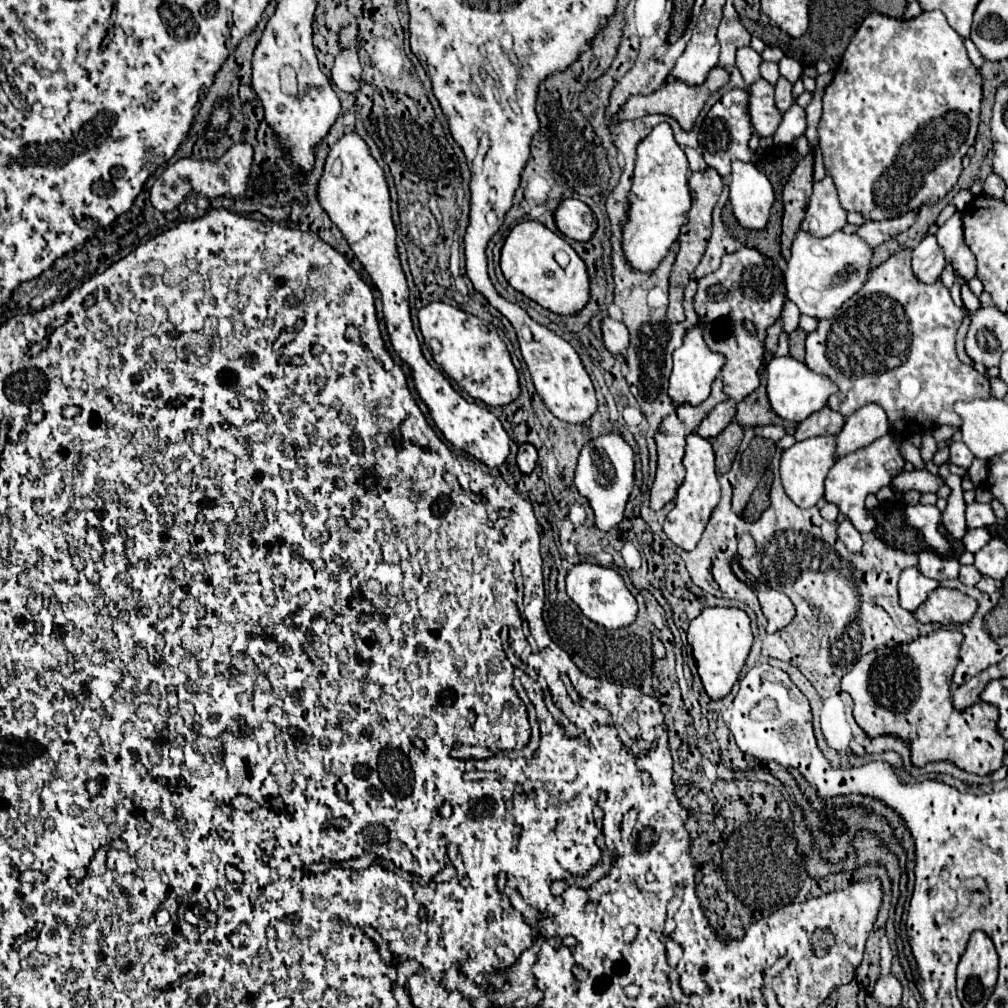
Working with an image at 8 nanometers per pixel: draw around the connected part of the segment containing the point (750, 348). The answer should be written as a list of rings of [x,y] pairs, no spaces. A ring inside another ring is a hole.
[[[741,248],[723,258],[721,268],[711,276],[699,280],[695,294],[695,310],[705,324],[705,340],[713,352],[725,356],[723,366],[723,394],[725,400],[717,404],[697,428],[703,438],[715,438],[735,418],[737,404],[759,386],[759,366],[763,362],[763,344],[767,328],[779,318],[785,298],[783,274],[773,260],[753,248]]]

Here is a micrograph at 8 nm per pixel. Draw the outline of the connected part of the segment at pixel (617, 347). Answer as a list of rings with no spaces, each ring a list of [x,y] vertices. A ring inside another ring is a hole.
[[[605,318],[603,320],[603,342],[607,346],[607,350],[613,356],[619,356],[627,350],[629,346],[629,330],[623,322],[617,322],[613,318]]]

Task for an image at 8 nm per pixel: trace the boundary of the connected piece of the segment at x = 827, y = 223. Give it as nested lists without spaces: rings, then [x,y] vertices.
[[[825,176],[821,182],[813,184],[811,204],[805,212],[805,220],[801,228],[815,236],[829,236],[831,232],[843,228],[847,224],[847,210],[839,204],[835,184],[831,176]]]

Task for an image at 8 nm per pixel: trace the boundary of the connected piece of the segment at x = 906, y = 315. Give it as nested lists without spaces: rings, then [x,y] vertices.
[[[903,248],[877,266],[863,290],[859,290],[851,300],[847,300],[833,318],[819,320],[817,328],[807,336],[807,356],[805,364],[819,372],[827,374],[837,386],[839,392],[829,398],[829,408],[851,416],[855,408],[869,402],[881,404],[891,420],[891,430],[899,438],[907,438],[917,432],[919,426],[915,418],[931,418],[931,428],[939,426],[961,426],[959,414],[953,410],[953,404],[959,400],[989,398],[991,384],[989,378],[977,372],[973,366],[963,364],[955,354],[955,334],[963,320],[963,308],[955,306],[949,290],[941,280],[935,284],[923,284],[911,270],[911,250]]]

